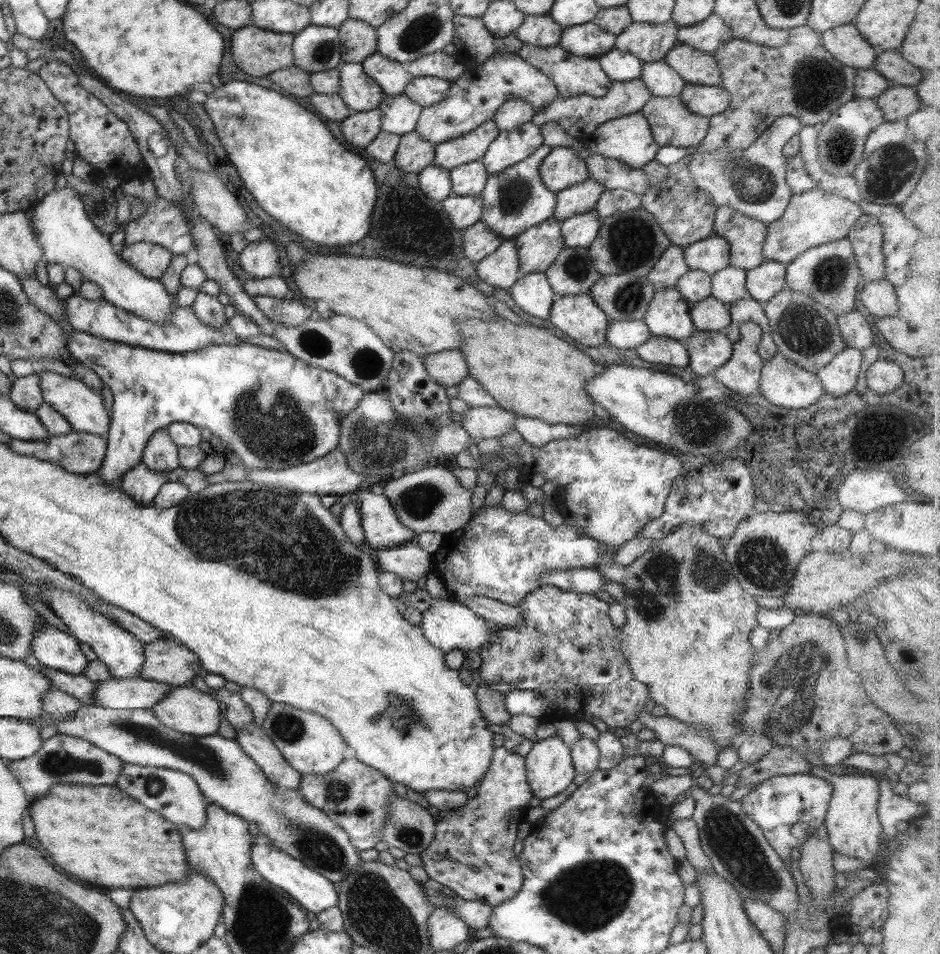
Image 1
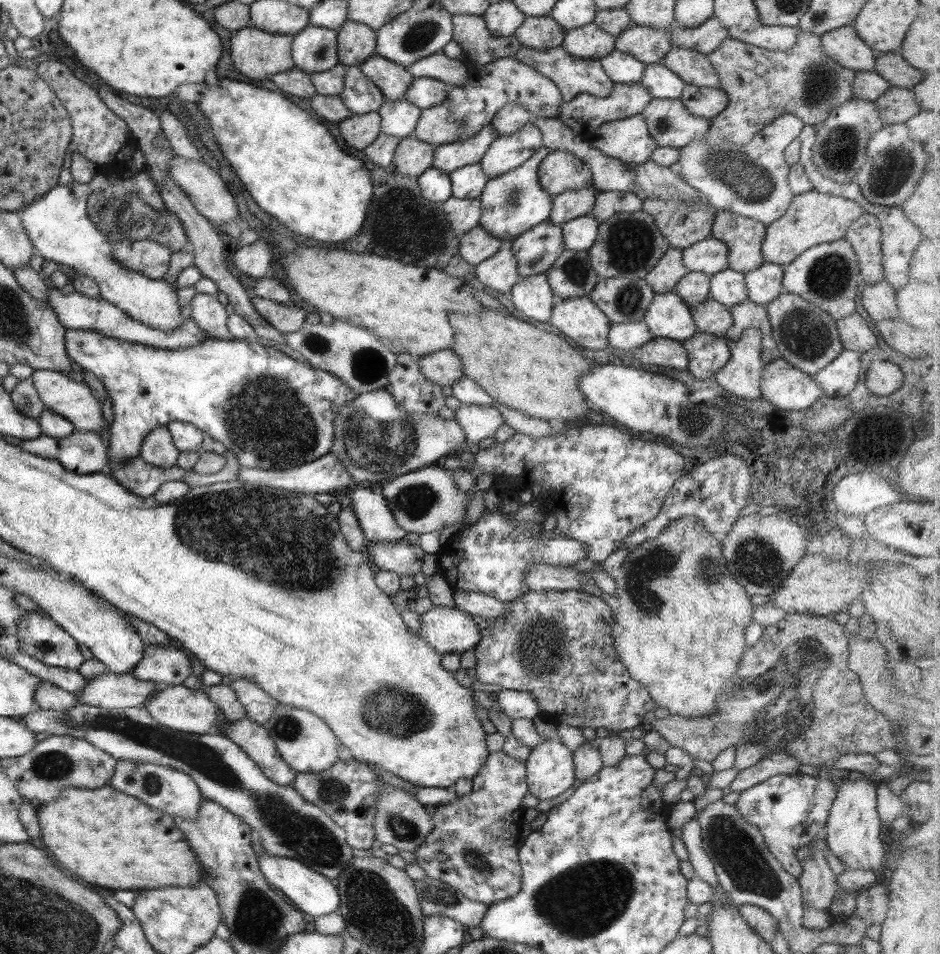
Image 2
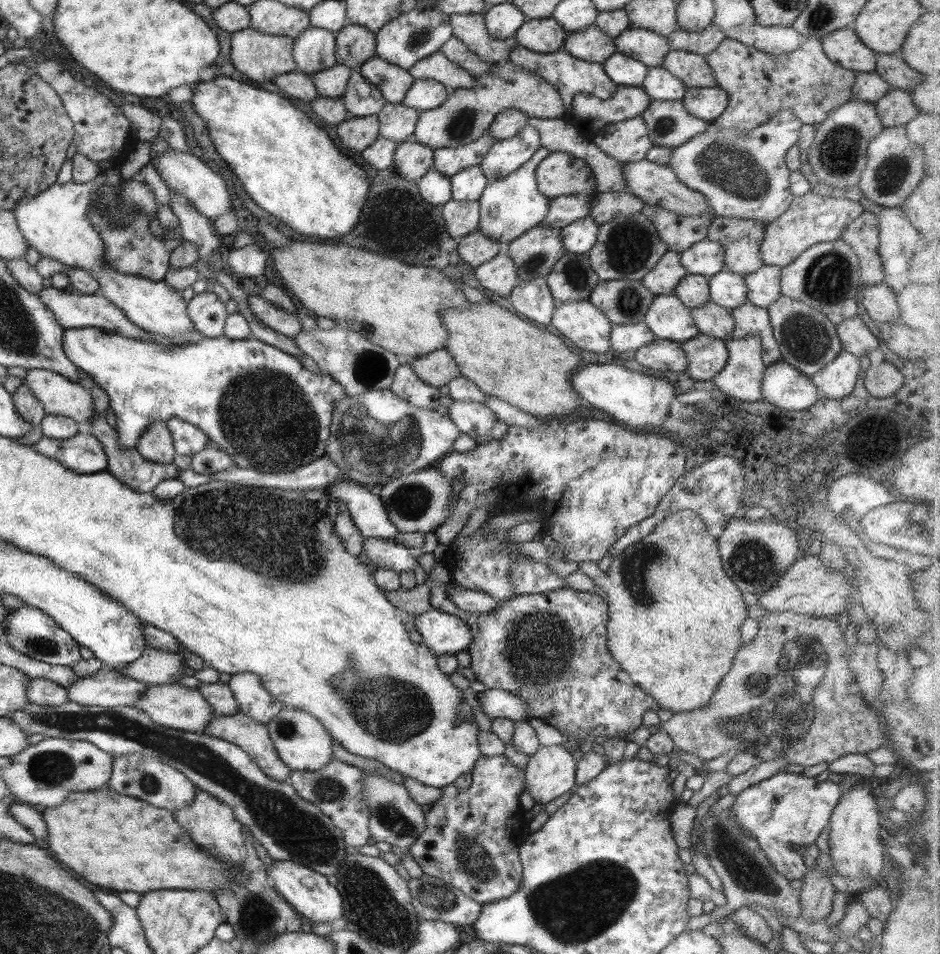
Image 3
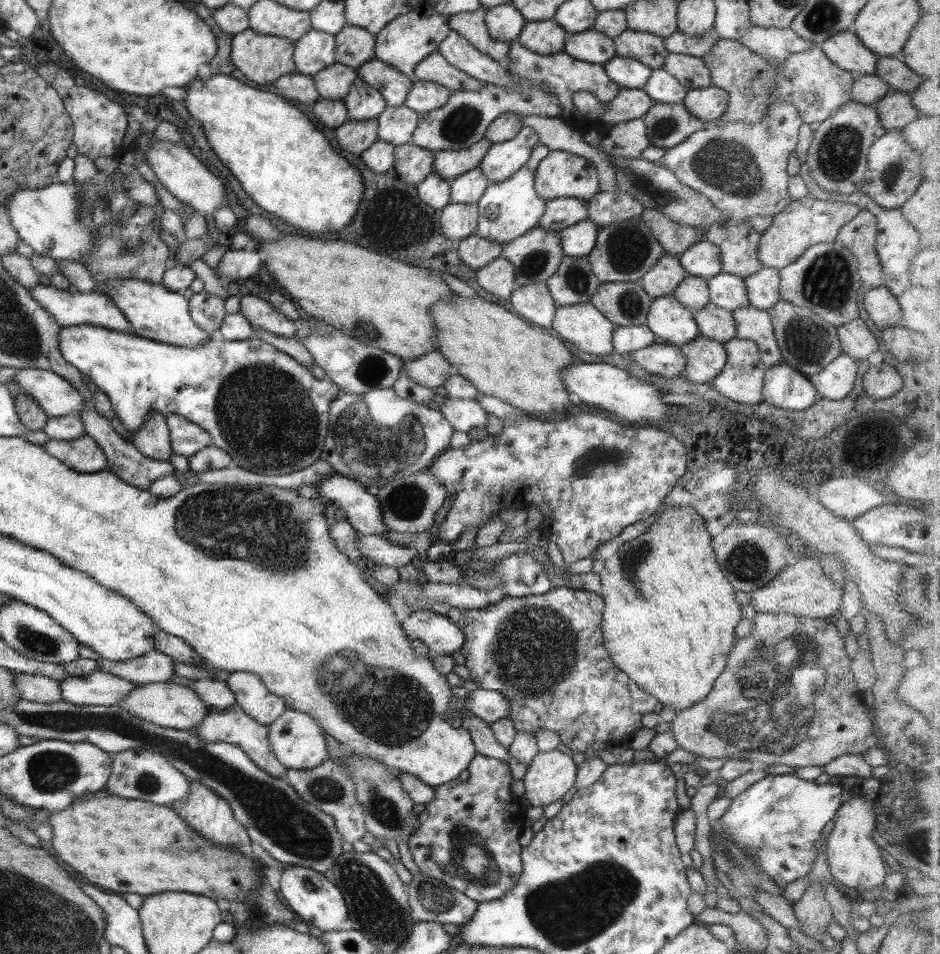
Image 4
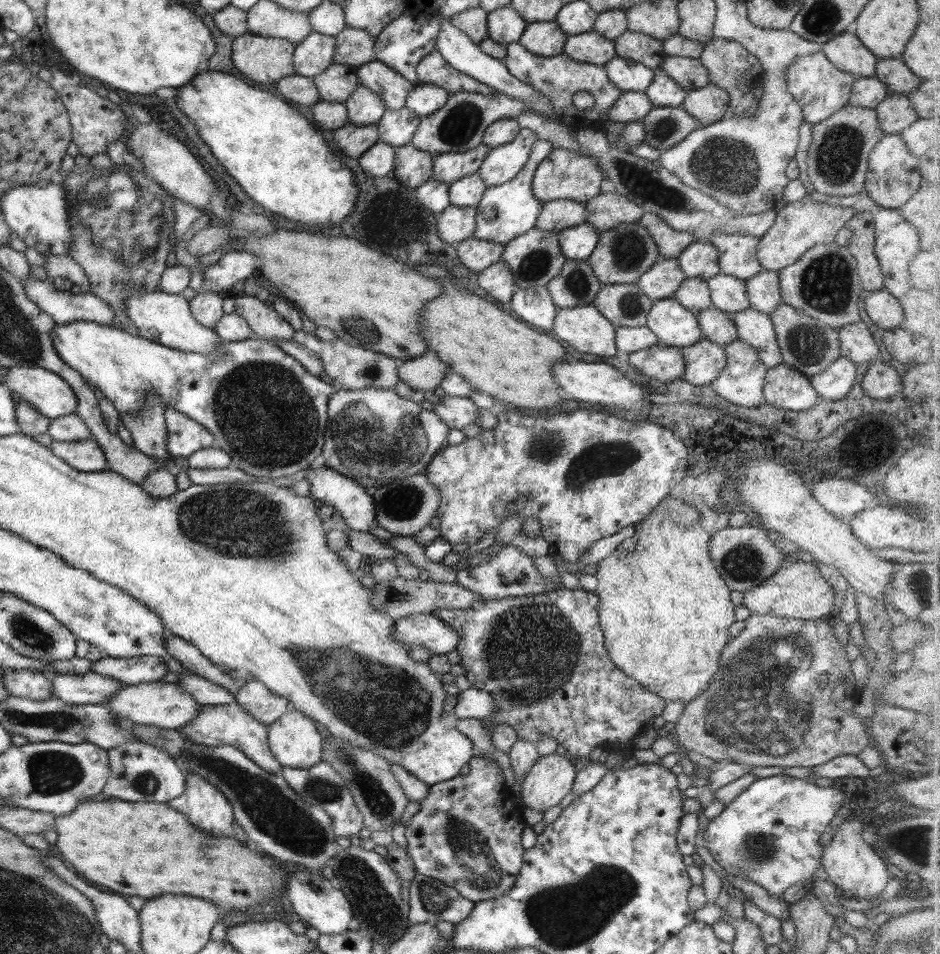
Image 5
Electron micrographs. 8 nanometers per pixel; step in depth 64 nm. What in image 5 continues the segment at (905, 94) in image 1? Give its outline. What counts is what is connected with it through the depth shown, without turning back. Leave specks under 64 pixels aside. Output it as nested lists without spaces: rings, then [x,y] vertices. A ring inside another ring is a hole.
[[[890,94],[874,108],[878,127],[885,135],[897,135],[918,117],[906,95]]]

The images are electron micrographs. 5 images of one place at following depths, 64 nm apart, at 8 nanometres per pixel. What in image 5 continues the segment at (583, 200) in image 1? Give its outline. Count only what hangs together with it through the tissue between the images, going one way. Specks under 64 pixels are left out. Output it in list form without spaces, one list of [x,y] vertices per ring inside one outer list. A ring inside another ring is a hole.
[[[550,200],[541,204],[534,228],[559,233],[585,223],[584,205],[572,200]]]

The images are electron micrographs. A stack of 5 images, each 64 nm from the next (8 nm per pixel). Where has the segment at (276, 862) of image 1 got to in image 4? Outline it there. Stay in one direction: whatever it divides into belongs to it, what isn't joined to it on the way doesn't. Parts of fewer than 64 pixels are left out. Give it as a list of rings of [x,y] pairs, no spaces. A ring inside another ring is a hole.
[[[285,866],[279,878],[279,892],[289,905],[289,909],[297,914],[300,921],[307,926],[313,926],[329,932],[331,930],[341,930],[339,926],[347,920],[347,906],[339,893],[339,890],[321,874],[309,868],[299,866]]]

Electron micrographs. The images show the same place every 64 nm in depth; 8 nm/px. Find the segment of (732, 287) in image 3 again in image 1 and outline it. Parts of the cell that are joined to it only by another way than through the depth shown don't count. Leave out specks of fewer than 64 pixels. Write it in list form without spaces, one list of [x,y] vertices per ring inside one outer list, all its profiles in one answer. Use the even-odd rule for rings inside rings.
[[[733,266],[714,272],[710,275],[710,295],[727,306],[736,300],[748,298],[745,277],[745,270],[739,270]]]

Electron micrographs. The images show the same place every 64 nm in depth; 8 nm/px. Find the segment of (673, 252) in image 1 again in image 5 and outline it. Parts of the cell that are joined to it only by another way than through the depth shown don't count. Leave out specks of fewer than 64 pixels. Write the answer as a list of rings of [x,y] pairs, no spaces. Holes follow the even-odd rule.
[[[657,256],[655,262],[635,282],[652,301],[672,298],[684,274],[675,258]]]

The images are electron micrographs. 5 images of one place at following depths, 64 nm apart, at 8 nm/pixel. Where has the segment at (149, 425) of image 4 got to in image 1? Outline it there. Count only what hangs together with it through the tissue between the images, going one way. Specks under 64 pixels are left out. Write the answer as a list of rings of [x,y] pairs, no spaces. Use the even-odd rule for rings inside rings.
[[[166,429],[153,432],[142,450],[142,463],[155,472],[178,467],[178,447],[173,445]]]

